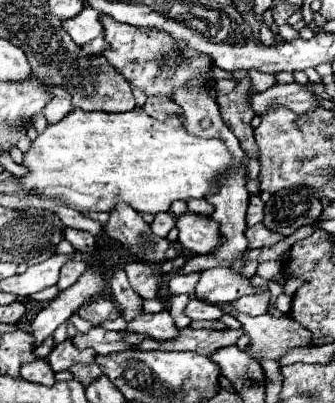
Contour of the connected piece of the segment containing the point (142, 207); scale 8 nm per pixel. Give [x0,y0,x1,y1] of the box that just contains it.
[20,108,234,214]

